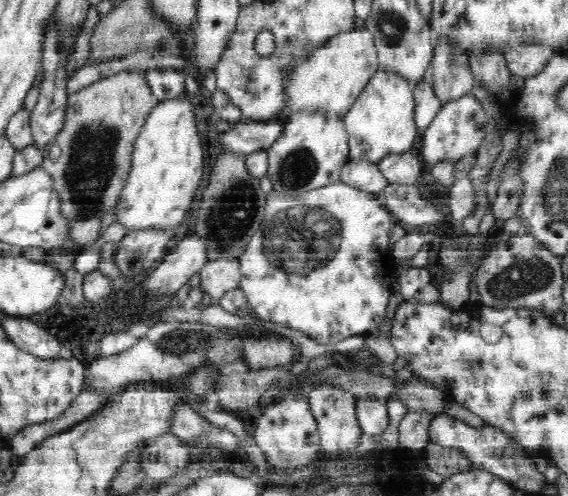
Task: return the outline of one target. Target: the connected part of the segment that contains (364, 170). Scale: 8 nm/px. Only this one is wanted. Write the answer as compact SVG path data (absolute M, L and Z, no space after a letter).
M350 159L341 170L341 182L368 193L379 194L389 186L377 163L366 159Z

